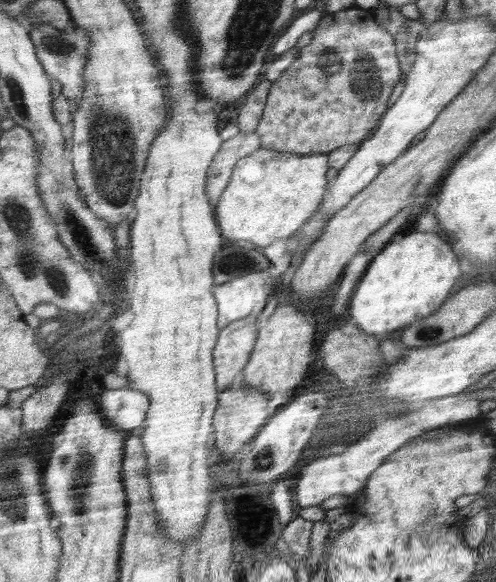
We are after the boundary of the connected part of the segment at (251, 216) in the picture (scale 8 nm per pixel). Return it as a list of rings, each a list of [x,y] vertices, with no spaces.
[[[256,149],[254,154],[240,159],[230,177],[230,182],[216,204],[217,221],[222,235],[228,243],[250,242],[258,248],[268,247],[278,239],[286,240],[290,235],[317,213],[326,193],[326,171],[329,155],[297,156],[276,151]]]

